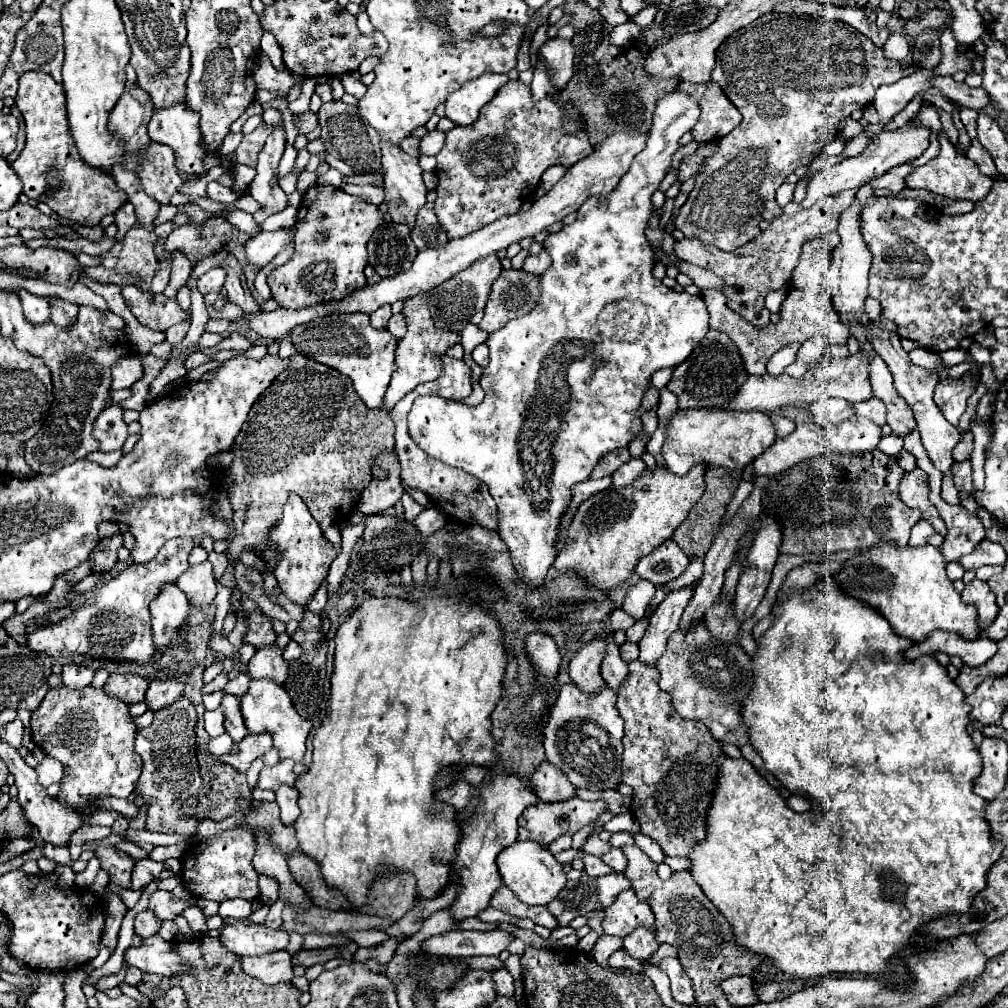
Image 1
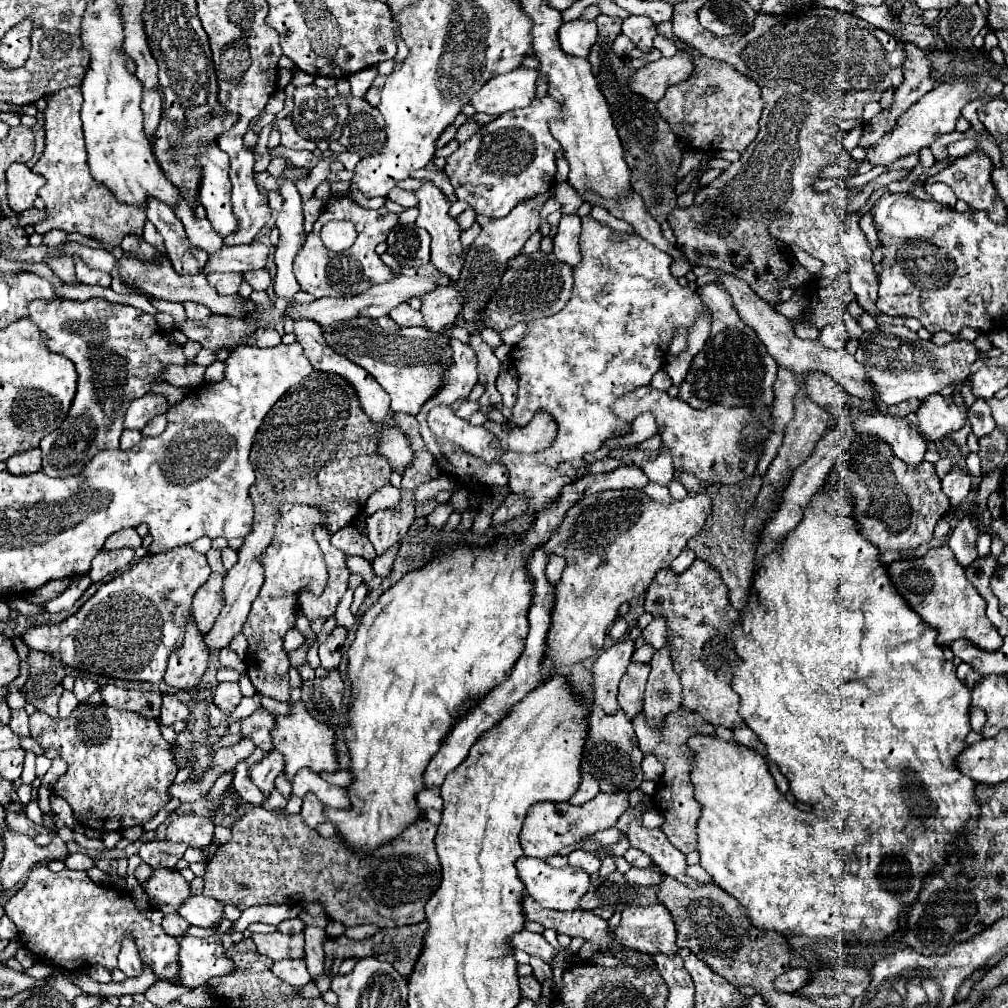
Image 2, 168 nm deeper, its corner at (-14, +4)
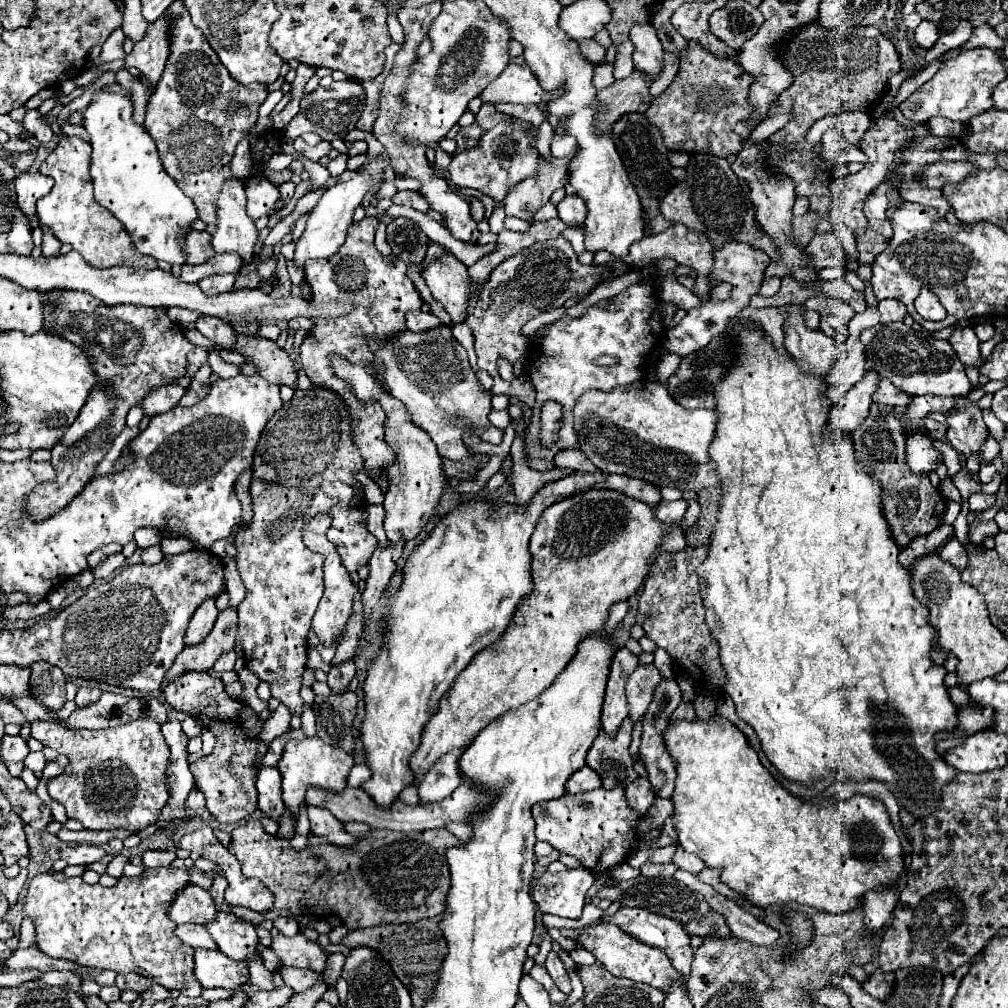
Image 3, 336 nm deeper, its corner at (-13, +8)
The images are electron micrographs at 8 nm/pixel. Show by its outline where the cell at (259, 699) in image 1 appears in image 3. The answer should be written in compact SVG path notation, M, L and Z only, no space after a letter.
M307 737L303 741L287 741L285 745L285 753L283 753L283 759L279 761L279 771L281 771L281 777L283 777L283 803L285 803L285 809L291 813L293 819L297 819L299 815L299 807L305 801L305 791L307 787L321 787L321 789L327 789L327 791L333 791L333 793L339 793L347 787L347 775L353 767L353 757L351 755L345 755L345 751L341 749L333 749L329 745L325 745L319 737Z

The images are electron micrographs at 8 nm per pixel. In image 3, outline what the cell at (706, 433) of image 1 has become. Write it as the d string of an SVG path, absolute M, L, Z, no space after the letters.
M643 379L631 385L617 385L611 391L585 391L573 407L573 419L573 429L579 437L579 449L599 471L643 479L659 489L675 487L683 493L697 493L709 485L717 485L717 471L707 453L715 435L717 413L713 409L685 409L677 405L677 401L669 397L667 387L659 381Z

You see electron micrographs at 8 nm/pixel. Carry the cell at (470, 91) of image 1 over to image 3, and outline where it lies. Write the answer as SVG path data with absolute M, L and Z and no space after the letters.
M509 63L507 69L485 87L481 93L483 101L489 103L549 103L553 97L561 95L561 87L553 91L545 91L537 75L527 65Z

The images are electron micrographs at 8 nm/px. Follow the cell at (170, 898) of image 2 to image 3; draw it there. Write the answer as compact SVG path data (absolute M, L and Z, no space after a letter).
M189 885L185 893L177 895L177 901L169 907L169 917L181 925L181 923L195 923L195 925L207 925L215 921L217 909L211 899L211 895L201 889L199 885Z

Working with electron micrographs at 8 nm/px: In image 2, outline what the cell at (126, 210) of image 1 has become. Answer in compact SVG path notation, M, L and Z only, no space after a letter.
M146 221L146 225L144 225L144 233L142 233L142 237L144 237L144 241L148 241L150 245L154 245L154 247L158 247L158 249L164 249L164 241L162 241L162 237L158 235L156 227L154 227L152 223L148 223L148 221Z

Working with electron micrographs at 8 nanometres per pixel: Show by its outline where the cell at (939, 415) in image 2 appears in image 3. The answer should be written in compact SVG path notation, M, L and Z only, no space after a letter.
M957 397L957 405L953 413L947 415L947 421L947 439L957 451L963 451L963 455L977 453L989 435L981 409L975 403L969 403L967 397Z

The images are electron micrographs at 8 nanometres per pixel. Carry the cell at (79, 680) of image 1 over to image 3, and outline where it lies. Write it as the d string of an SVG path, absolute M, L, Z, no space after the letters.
M79 687L75 703L77 707L87 707L91 703L97 703L101 697L101 689L99 687Z

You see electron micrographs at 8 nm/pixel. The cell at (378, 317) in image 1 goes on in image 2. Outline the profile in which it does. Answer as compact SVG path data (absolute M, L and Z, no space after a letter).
M402 303L398 305L396 309L390 311L390 317L394 319L394 323L398 327L412 327L412 325L422 325L422 313L420 311L414 311L408 303Z

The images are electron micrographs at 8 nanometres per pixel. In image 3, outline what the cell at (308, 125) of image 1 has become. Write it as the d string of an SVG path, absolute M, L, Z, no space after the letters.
M333 81L331 87L317 87L311 95L305 95L301 99L301 109L295 115L295 119L285 127L285 135L289 139L295 139L303 133L317 133L325 141L343 139L349 131L355 129L355 123L359 121L361 113L365 109L365 89L357 81Z

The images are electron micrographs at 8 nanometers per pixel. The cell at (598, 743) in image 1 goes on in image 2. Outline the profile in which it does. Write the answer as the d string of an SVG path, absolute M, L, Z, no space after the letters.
M600 705L588 715L588 735L582 749L582 771L596 777L600 783L600 791L604 793L620 793L634 791L640 787L642 779L642 751L638 749L638 739L634 735L632 723L626 719L626 713L620 709L612 715L604 713Z

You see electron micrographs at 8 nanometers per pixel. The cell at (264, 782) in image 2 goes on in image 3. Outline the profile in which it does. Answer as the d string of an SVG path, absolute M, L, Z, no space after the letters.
M261 767L257 775L259 809L273 821L281 821L285 805L281 801L281 775L275 767Z

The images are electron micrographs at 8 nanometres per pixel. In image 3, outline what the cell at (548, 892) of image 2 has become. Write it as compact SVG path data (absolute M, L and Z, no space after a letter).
M565 869L559 873L543 873L533 887L533 901L541 913L567 919L579 919L585 895L595 877L587 869Z

